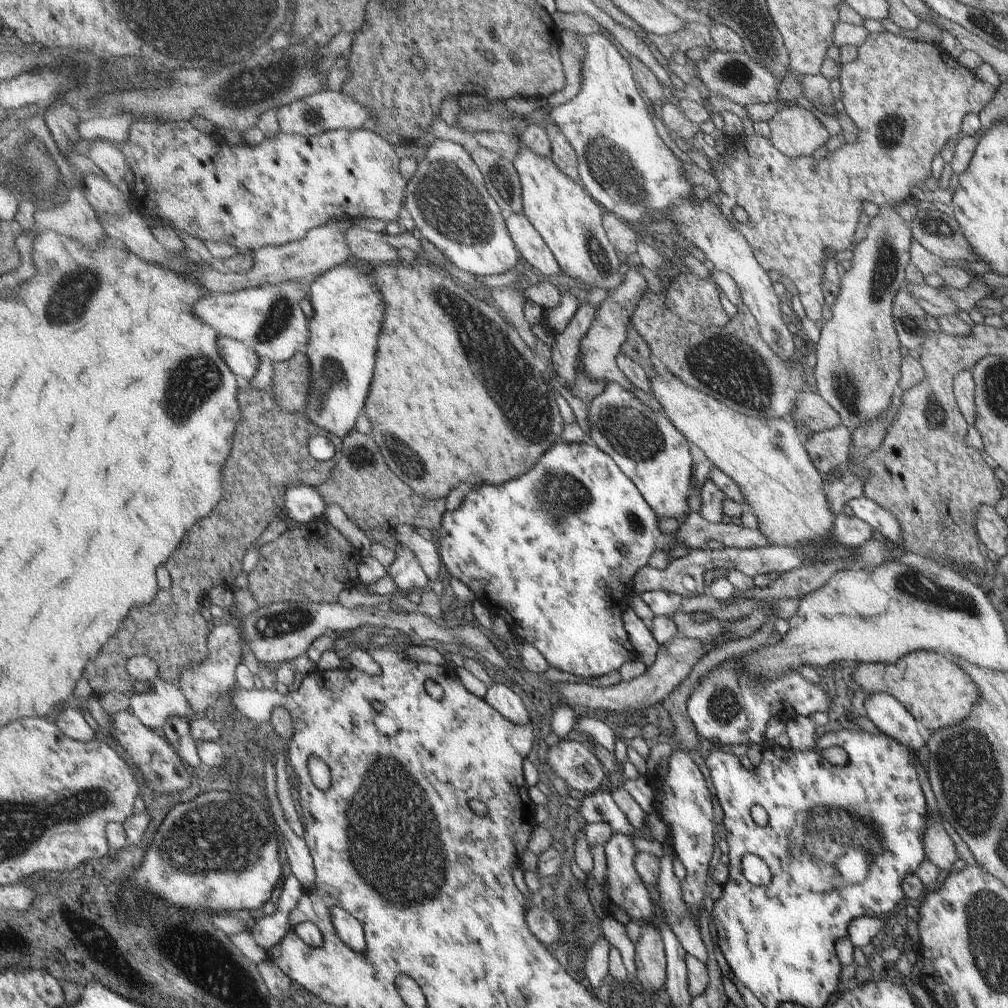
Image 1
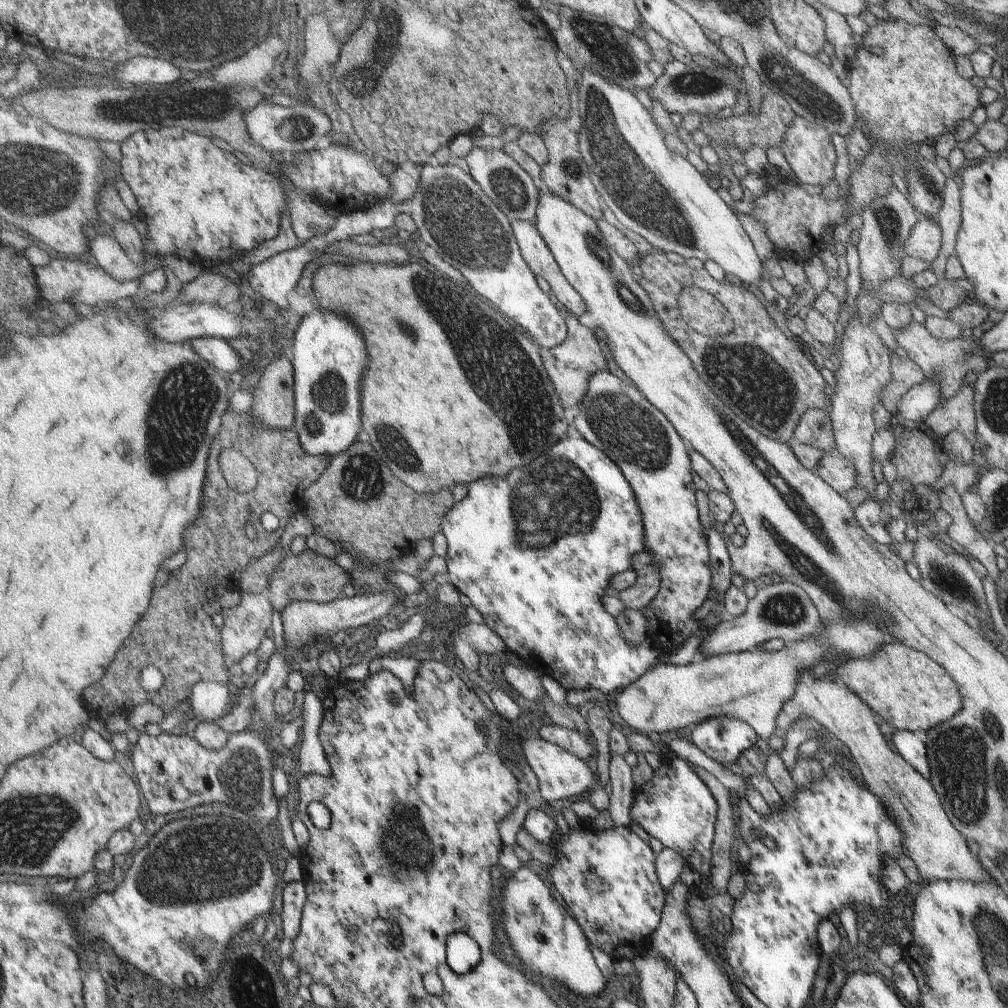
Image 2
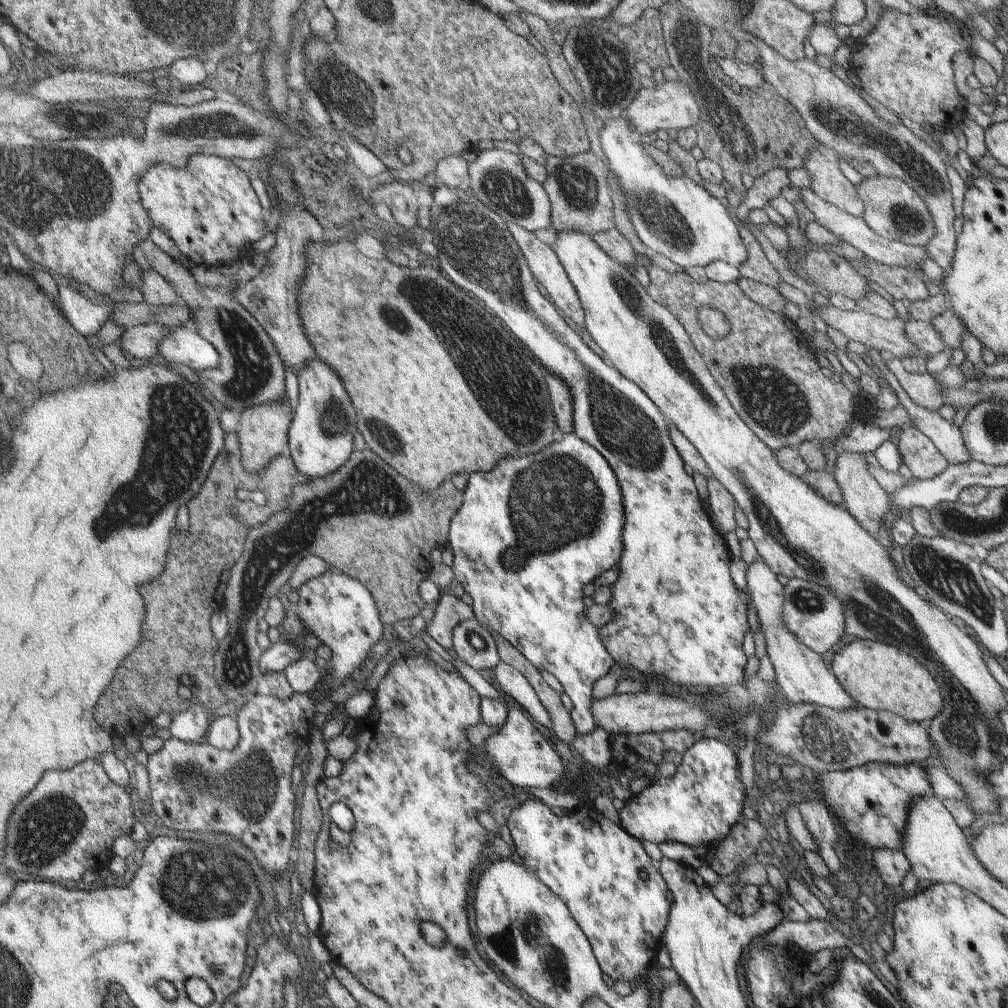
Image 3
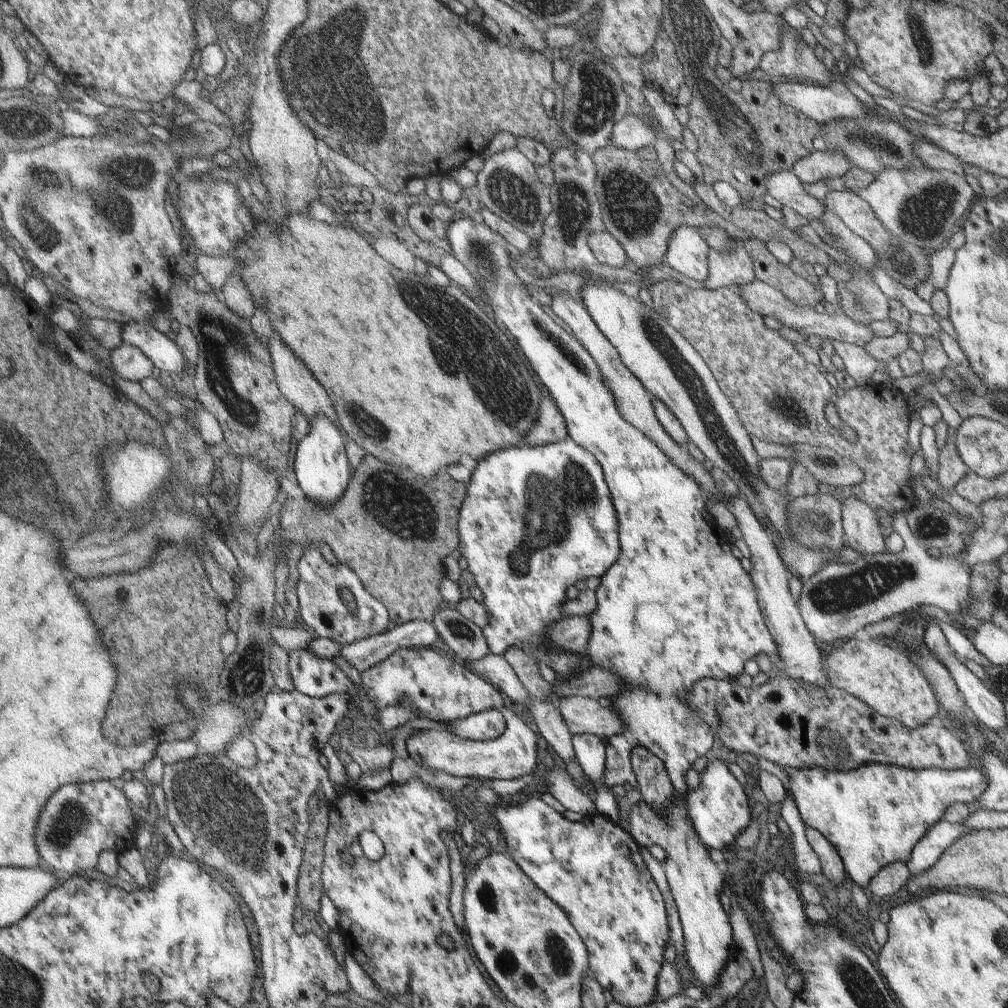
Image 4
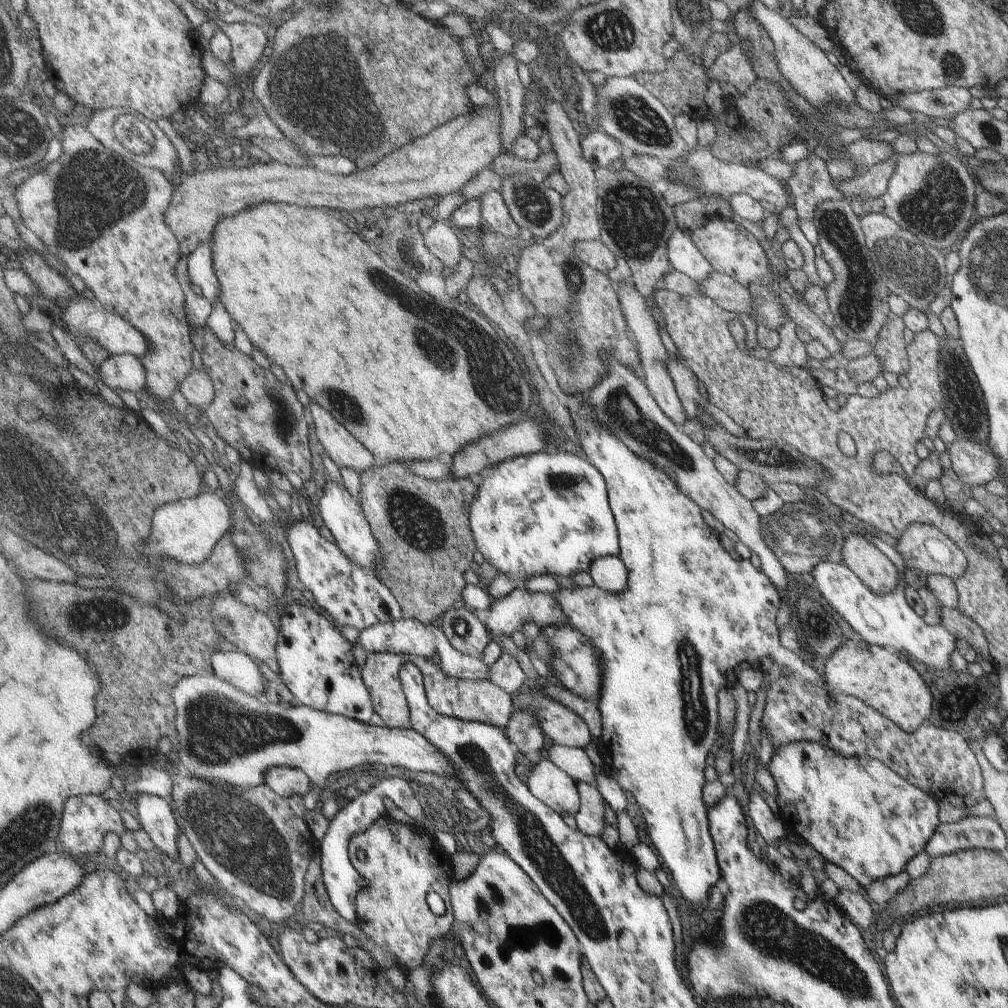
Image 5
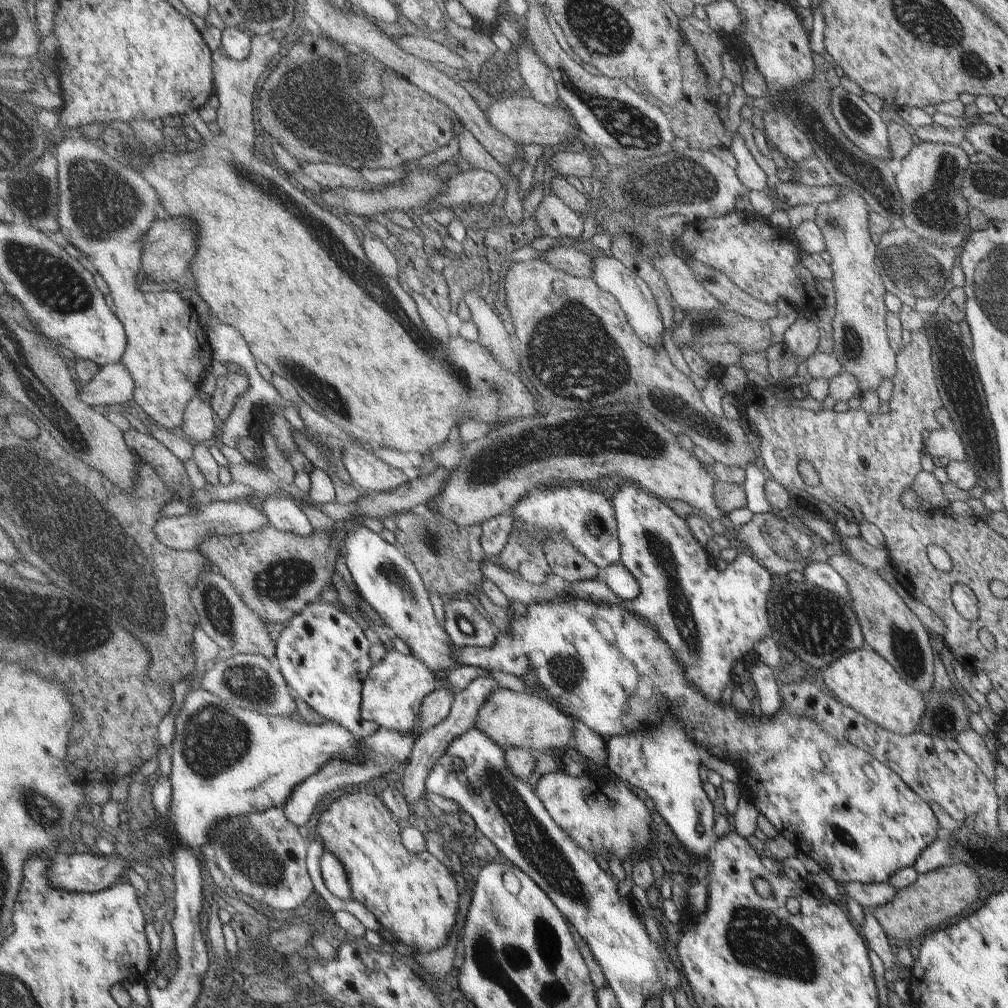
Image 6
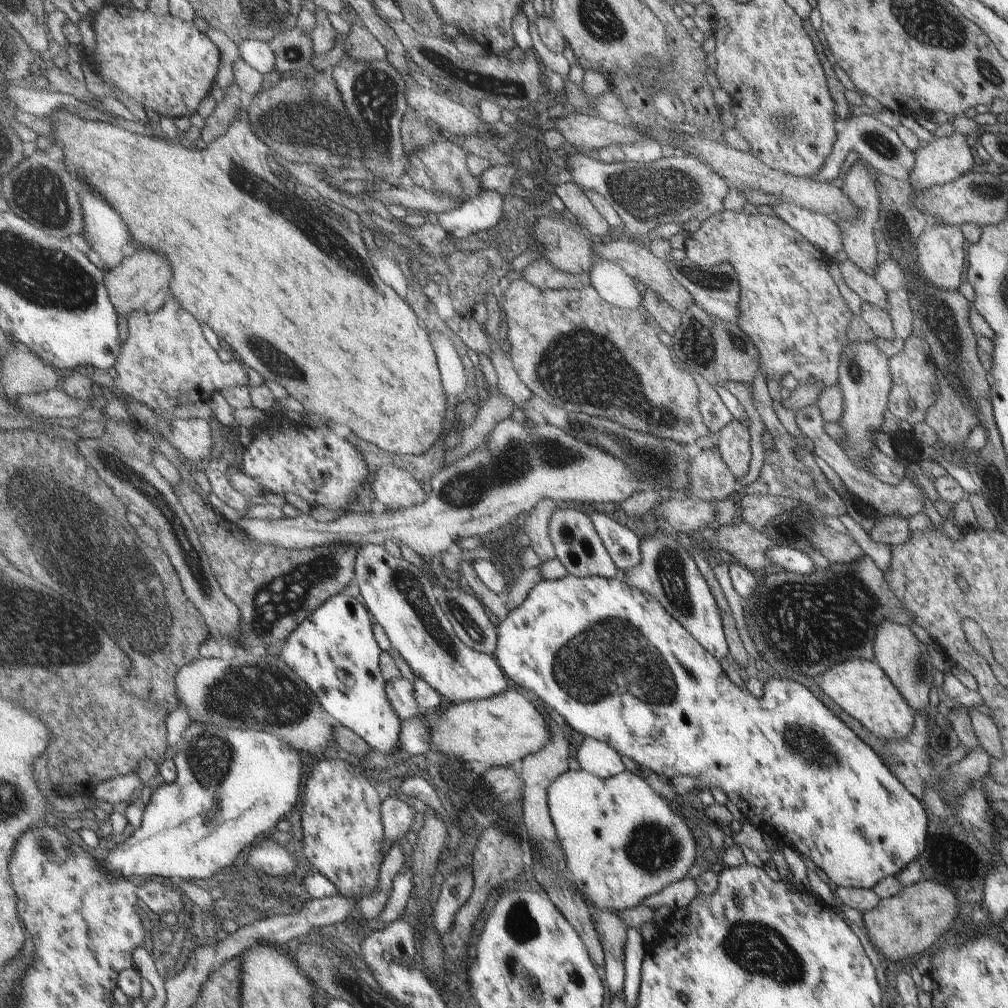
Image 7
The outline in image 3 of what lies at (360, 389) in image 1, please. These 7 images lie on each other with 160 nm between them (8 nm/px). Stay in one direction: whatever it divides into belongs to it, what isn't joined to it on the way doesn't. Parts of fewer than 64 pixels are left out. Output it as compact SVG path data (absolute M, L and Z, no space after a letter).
M312 360L299 373L299 400L290 434L290 451L297 468L306 476L326 478L342 468L354 452L360 416L342 378L322 360Z

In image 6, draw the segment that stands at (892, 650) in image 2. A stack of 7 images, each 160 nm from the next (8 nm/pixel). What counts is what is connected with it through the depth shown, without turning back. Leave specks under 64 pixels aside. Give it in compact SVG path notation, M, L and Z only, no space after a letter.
M872 647L852 651L822 670L820 684L832 696L873 723L901 735L911 735L927 710L926 696L900 678L898 671Z

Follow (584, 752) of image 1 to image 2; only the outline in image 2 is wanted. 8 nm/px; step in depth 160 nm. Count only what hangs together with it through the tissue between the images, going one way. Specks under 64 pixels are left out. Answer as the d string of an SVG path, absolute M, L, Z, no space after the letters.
M520 738L518 744L539 779L540 793L546 801L584 797L584 792L590 790L590 786L594 784L594 770L590 772L588 766L582 762L582 758L570 754L568 750L547 742L544 738L526 738L524 740Z

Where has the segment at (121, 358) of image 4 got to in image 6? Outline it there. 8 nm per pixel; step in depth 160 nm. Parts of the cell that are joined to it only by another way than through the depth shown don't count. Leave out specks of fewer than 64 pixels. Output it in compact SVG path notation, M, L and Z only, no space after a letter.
M123 362L106 365L91 383L81 385L78 402L100 410L116 409L135 400L136 381Z

